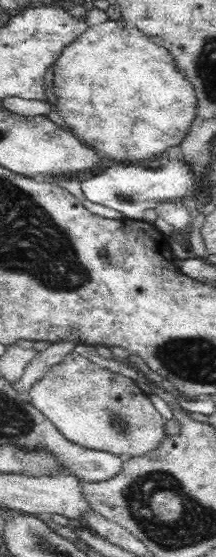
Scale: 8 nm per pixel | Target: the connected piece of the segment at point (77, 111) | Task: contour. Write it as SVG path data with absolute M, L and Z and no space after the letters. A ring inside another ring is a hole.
M107 20L104 23L89 26L83 33L80 33L73 41L63 46L60 54L56 57L55 63L51 67L51 77L54 78L53 85L56 93L58 115L65 119L69 131L83 140L87 146L91 146L108 162L138 164L142 160L152 158L164 158L166 150L170 147L179 146L183 137L187 135L191 127L191 119L195 115L194 105L196 102L192 83L177 69L176 61L173 56L163 47L155 45L149 41L131 22L120 20Z

